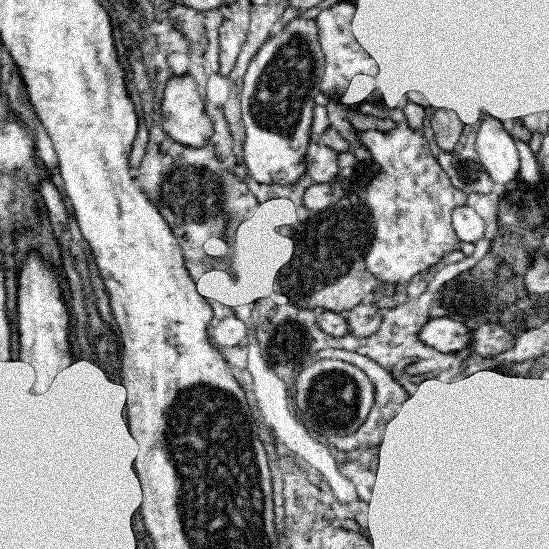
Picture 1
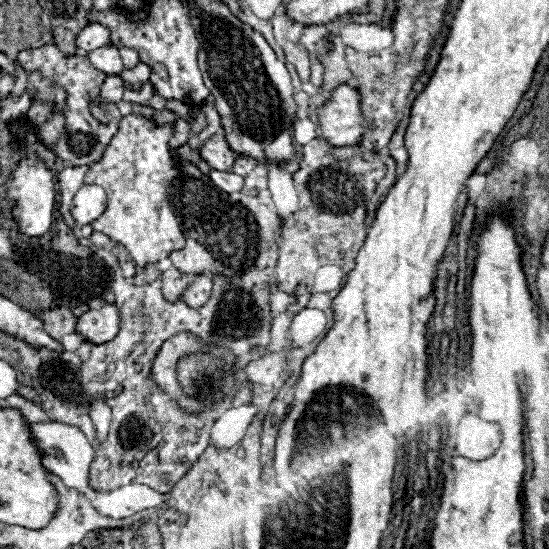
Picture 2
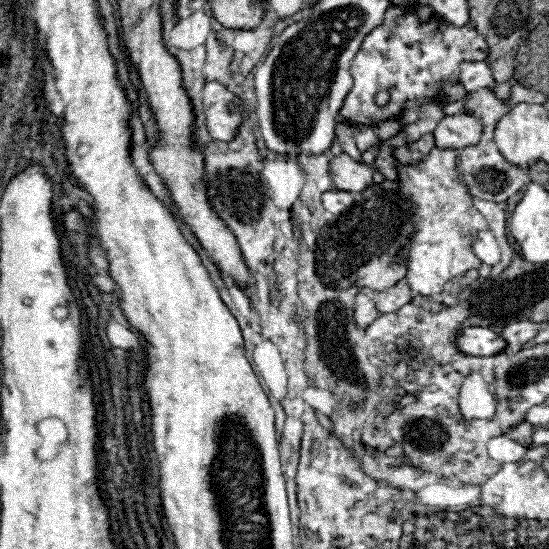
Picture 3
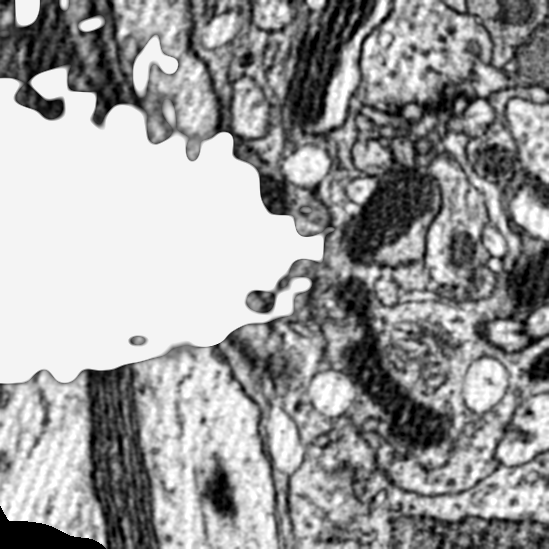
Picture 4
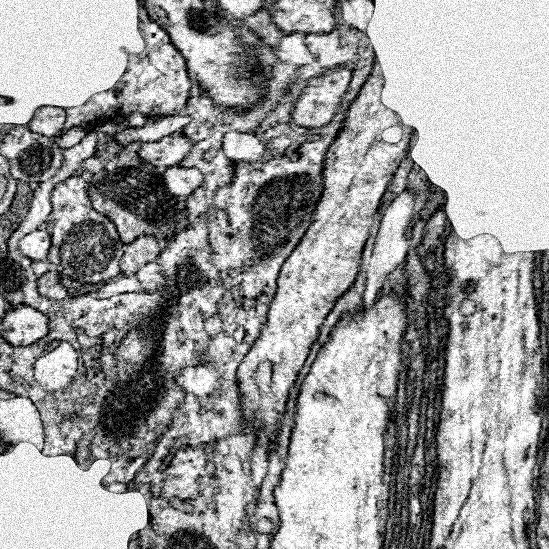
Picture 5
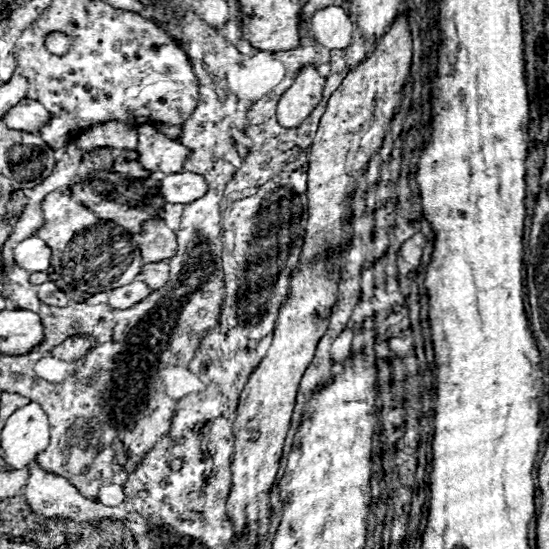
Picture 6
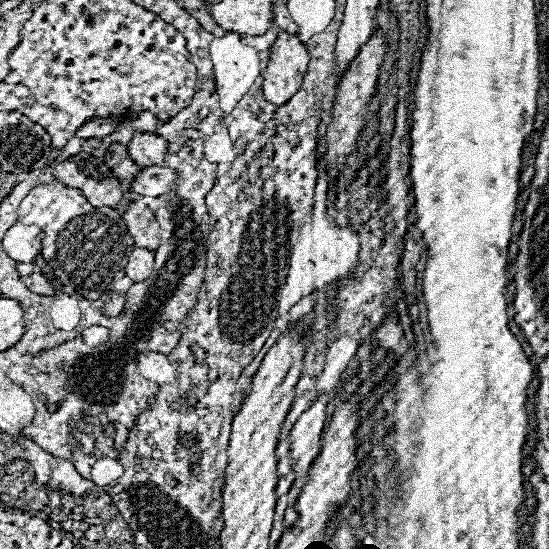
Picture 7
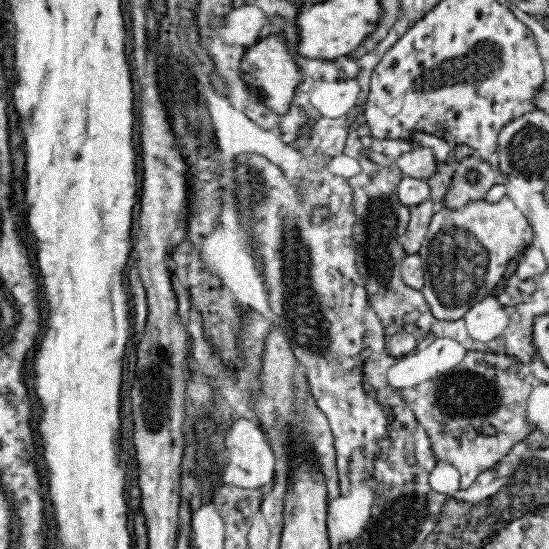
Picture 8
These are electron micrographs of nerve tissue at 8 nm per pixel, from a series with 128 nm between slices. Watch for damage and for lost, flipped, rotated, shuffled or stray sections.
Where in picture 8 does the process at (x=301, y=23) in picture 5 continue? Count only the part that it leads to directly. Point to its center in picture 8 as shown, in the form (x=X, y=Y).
(x=333, y=30)

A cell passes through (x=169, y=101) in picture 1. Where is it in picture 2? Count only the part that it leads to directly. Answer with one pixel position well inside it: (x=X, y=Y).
(x=342, y=121)

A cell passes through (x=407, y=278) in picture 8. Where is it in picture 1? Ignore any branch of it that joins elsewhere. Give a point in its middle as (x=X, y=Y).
(x=332, y=324)

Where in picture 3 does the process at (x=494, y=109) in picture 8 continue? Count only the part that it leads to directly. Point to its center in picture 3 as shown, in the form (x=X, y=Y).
(x=411, y=58)

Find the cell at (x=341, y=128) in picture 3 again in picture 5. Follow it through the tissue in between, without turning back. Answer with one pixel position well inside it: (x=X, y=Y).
(x=157, y=127)

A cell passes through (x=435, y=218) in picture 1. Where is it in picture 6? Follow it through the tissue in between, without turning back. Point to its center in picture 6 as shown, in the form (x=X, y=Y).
(x=92, y=255)

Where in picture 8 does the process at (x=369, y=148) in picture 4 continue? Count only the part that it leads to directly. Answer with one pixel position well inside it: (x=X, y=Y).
(x=417, y=164)

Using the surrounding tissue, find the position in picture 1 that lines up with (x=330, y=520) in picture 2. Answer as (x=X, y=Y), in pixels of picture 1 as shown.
(x=202, y=515)

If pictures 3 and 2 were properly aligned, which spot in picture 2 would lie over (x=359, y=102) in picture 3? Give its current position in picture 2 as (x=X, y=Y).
(x=184, y=83)

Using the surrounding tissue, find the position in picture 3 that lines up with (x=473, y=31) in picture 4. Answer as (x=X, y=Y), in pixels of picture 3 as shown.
(x=476, y=37)

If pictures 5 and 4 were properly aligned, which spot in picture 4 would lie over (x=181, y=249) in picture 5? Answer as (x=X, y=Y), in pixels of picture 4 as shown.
(x=372, y=260)

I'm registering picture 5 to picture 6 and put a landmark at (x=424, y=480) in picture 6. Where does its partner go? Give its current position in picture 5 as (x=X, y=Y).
(x=425, y=494)

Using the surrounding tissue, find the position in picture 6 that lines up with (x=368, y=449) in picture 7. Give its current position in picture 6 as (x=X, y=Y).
(x=368, y=445)

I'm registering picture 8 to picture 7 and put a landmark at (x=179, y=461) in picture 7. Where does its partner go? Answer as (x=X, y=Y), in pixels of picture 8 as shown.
(x=371, y=472)

